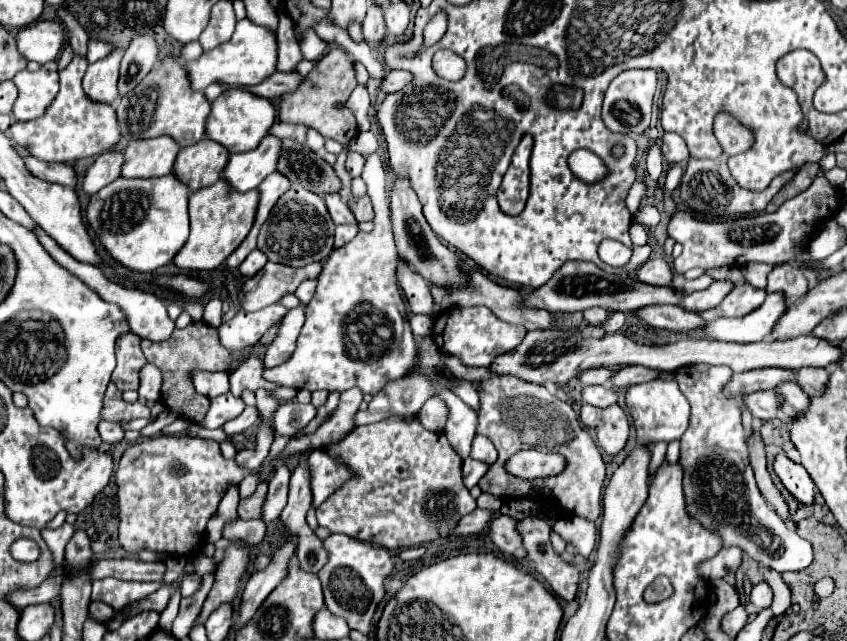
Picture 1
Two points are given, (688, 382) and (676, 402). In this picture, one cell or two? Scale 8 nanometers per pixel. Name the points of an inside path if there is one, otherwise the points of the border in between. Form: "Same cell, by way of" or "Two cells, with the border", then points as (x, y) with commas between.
Two cells, with the border (655, 378), (657, 380), (676, 381), (680, 391), (689, 401), (691, 407), (689, 425), (680, 440)

